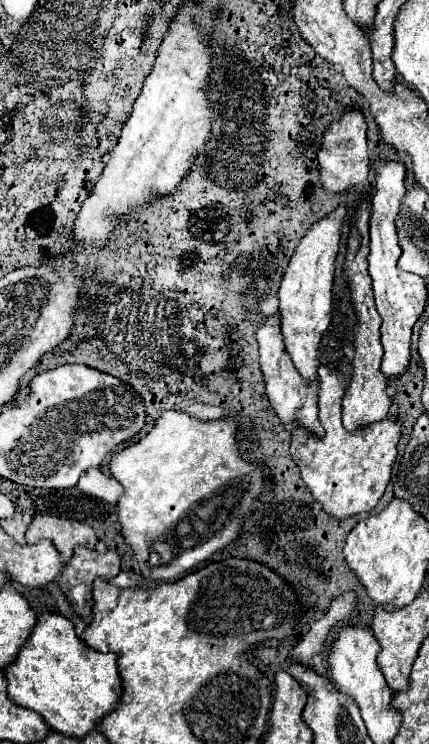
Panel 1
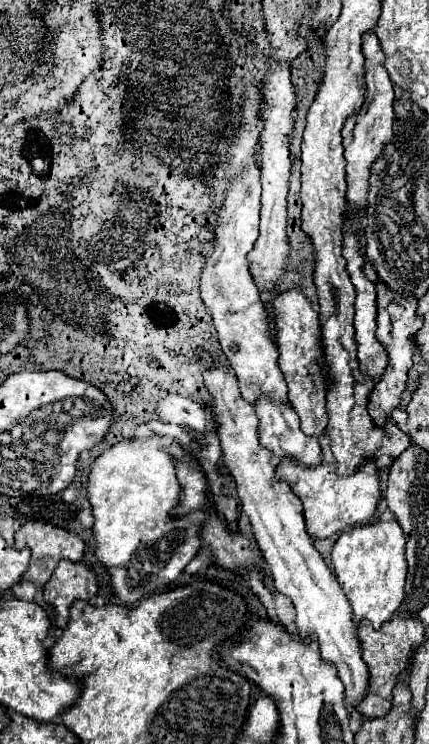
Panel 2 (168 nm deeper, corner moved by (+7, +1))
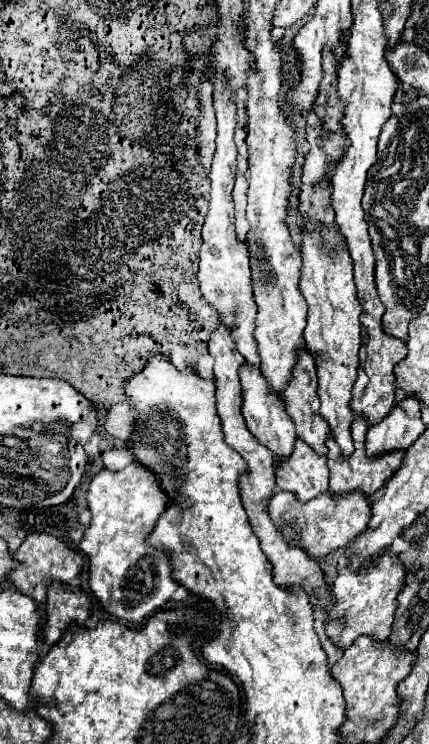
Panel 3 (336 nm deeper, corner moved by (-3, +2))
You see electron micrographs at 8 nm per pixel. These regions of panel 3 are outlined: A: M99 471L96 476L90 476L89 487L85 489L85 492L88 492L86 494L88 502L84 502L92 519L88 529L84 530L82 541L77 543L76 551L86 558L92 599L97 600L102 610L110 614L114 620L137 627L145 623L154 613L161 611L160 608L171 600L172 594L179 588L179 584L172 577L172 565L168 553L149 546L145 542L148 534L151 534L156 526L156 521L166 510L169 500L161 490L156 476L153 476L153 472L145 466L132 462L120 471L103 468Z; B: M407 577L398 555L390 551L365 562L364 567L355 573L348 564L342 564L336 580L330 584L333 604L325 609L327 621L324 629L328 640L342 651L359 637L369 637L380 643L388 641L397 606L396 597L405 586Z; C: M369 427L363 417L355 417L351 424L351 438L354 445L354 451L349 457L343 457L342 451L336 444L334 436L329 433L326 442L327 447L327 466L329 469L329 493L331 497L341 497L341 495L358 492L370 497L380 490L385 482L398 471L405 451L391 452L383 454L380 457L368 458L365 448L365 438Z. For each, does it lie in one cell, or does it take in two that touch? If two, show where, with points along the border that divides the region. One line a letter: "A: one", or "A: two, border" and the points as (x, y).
A: one
B: one
C: one

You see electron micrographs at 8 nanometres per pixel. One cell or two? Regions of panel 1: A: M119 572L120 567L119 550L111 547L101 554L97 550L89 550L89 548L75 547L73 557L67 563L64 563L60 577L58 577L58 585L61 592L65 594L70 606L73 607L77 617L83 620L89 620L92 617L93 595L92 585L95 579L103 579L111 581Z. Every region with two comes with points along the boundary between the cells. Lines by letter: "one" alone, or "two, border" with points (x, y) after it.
A: one

